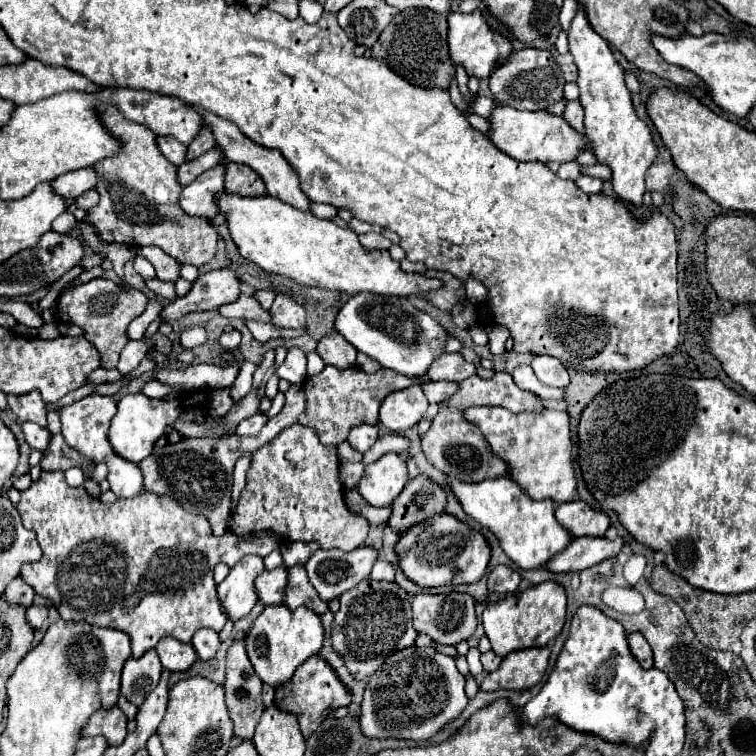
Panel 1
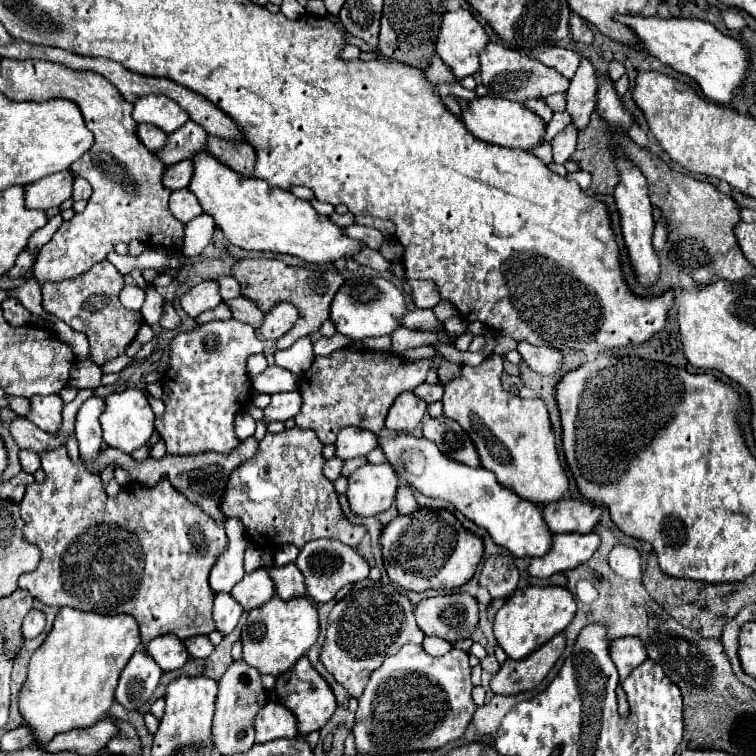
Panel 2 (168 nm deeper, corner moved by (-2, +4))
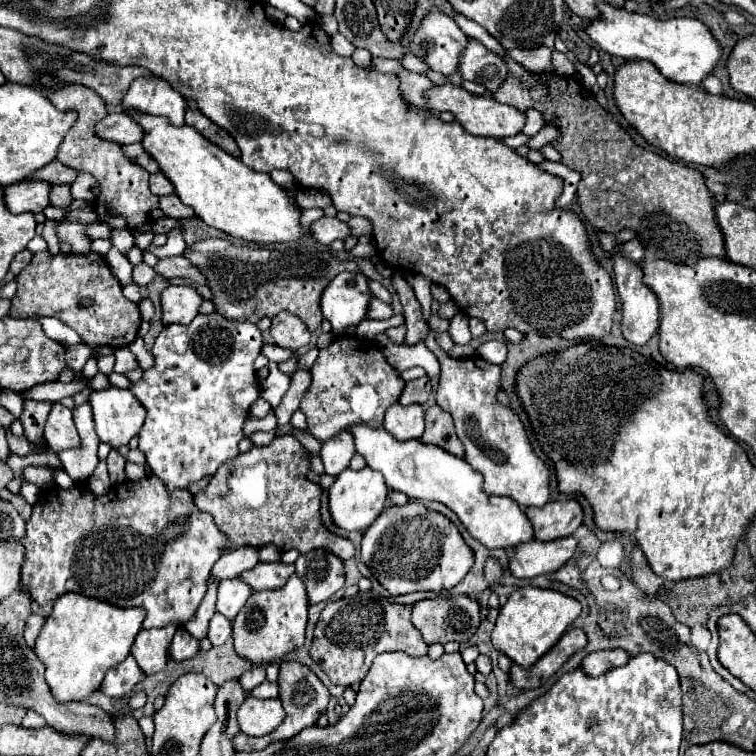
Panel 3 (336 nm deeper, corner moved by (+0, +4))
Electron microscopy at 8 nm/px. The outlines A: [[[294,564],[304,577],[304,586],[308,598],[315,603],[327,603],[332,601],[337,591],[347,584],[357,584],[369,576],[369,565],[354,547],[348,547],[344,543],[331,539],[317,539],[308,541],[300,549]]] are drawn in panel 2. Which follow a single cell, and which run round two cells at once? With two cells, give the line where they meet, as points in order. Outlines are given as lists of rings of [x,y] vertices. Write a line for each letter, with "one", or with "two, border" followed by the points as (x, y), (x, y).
A: one

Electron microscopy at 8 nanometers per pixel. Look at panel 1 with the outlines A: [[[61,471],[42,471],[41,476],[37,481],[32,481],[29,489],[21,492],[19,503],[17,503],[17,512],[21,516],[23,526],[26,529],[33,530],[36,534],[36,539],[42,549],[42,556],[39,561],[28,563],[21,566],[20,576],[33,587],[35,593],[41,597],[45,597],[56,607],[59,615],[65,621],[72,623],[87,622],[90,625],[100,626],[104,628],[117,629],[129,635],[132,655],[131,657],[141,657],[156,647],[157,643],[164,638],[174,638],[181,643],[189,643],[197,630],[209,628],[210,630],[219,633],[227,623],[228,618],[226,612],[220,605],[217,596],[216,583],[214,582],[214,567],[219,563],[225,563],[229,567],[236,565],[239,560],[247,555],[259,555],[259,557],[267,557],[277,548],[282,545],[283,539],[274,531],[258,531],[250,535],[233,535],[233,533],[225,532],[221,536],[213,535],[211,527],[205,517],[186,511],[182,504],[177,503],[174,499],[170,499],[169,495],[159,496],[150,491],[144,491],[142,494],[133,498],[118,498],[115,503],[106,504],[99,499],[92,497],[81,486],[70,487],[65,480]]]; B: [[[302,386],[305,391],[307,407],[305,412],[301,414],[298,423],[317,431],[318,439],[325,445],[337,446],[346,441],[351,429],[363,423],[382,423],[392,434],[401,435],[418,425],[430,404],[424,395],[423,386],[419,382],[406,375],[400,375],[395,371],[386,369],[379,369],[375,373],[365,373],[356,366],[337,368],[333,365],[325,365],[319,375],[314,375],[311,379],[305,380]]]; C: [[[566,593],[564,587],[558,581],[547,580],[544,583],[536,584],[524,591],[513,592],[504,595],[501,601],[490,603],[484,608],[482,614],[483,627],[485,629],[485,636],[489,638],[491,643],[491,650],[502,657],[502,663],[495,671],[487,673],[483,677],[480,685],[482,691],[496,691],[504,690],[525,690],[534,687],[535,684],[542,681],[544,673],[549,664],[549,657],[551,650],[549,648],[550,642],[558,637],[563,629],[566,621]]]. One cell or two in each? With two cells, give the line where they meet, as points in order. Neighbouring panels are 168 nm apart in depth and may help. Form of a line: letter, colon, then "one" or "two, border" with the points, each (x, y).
A: one
B: two, border (415, 382), (400, 389), (393, 389), (382, 399), (377, 413), (378, 422)
C: two, border (548, 646), (517, 649), (509, 652), (502, 658)

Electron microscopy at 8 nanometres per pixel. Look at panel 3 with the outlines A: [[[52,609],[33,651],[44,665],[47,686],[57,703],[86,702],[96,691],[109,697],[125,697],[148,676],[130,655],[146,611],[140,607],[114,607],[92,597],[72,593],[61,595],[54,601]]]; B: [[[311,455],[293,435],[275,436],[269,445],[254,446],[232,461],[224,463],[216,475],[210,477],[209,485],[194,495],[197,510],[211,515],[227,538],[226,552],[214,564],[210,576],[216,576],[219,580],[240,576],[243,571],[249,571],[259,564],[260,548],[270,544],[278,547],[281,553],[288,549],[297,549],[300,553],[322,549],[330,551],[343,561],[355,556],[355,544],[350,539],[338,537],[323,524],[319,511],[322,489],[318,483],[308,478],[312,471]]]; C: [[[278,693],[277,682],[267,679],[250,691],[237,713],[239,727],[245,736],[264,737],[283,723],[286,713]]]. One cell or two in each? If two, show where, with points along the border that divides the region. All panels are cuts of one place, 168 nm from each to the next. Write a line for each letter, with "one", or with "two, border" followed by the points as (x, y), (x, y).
A: two, border (129, 655), (104, 675), (99, 687), (100, 690)
B: two, border (259, 548), (244, 545), (226, 552)
C: two, border (248, 696), (263, 698), (277, 698)

